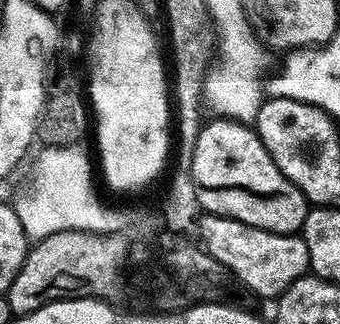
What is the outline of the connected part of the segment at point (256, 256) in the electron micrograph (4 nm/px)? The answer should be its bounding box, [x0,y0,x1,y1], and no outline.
[199,214,310,300]

